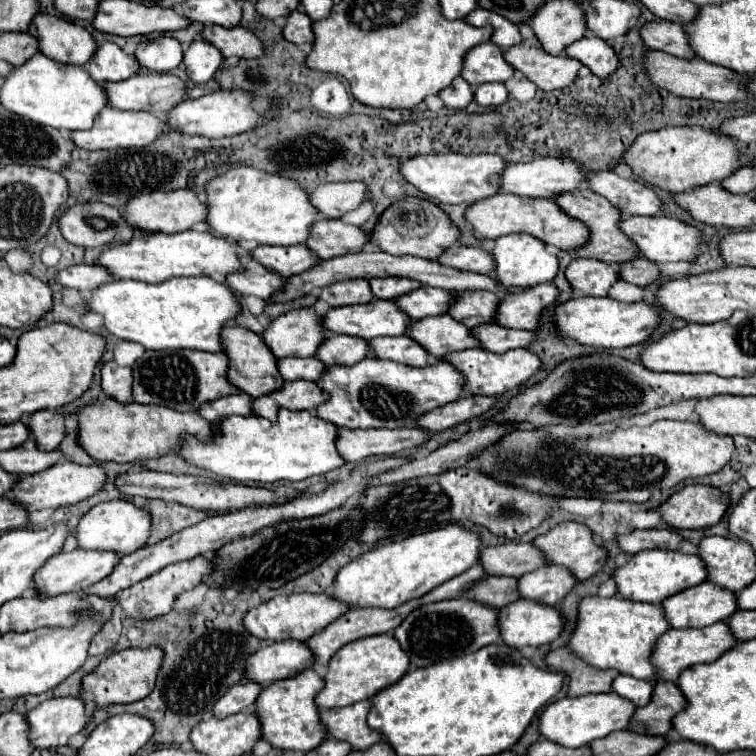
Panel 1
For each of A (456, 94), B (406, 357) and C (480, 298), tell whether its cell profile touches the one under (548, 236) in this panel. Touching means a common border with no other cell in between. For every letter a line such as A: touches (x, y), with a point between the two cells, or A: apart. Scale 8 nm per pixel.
A: apart
B: apart
C: apart

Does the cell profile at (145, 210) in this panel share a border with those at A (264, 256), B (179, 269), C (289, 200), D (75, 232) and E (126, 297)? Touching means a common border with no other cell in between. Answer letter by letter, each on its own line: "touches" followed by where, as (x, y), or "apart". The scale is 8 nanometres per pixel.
A: apart
B: touches (164, 232)
C: touches (205, 211)
D: touches (127, 220)
E: apart

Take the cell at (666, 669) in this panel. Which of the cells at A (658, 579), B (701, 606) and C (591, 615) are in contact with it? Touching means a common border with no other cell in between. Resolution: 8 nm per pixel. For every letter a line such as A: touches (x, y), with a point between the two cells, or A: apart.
A: apart
B: touches (695, 627)
C: touches (651, 651)

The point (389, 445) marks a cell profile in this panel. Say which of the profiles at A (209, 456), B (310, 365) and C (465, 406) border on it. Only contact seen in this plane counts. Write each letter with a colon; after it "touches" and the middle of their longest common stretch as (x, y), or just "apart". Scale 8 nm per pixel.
A: touches (338, 450)
B: apart
C: touches (424, 428)

